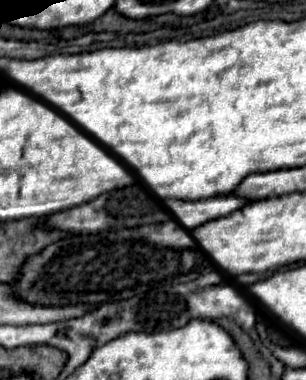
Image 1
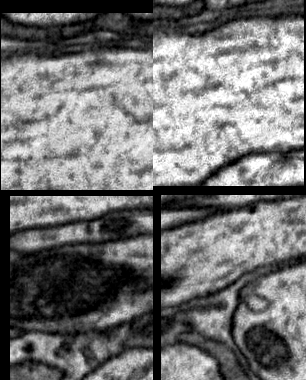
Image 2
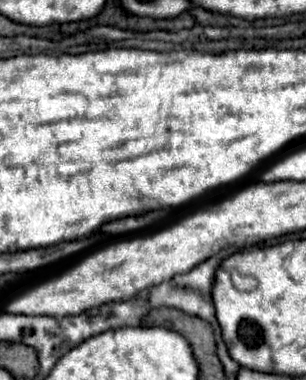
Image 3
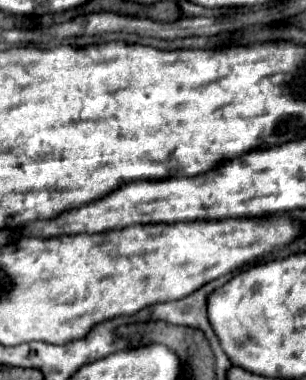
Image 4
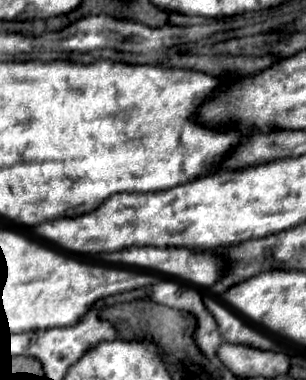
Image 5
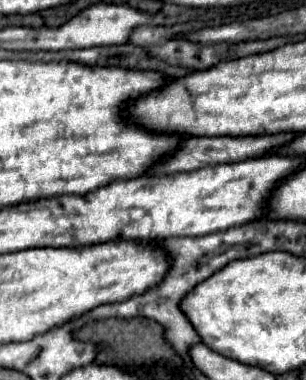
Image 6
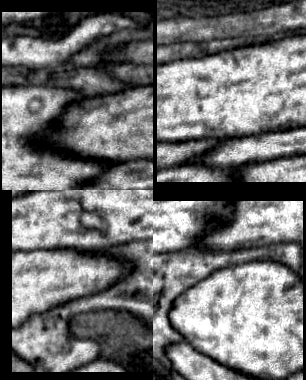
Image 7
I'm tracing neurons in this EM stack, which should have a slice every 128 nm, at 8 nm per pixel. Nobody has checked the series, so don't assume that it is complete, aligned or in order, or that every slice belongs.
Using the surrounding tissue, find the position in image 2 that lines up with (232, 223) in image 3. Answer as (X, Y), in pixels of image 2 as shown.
(251, 249)

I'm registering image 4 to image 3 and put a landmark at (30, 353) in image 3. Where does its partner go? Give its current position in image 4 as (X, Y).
(41, 372)

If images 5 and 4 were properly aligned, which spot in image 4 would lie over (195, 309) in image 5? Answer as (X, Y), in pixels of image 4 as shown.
(189, 323)

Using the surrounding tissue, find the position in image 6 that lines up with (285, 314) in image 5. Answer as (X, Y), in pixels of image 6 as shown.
(294, 293)

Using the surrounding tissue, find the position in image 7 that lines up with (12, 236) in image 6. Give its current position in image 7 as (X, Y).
(24, 228)

